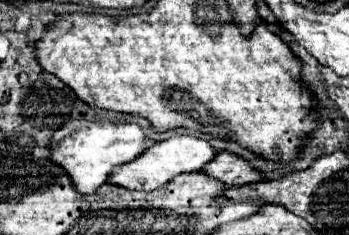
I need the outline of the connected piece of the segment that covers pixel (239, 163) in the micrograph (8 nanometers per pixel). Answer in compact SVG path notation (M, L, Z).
M221 151L211 163L207 163L207 167L203 167L203 171L225 185L247 185L263 179L263 175L251 167L247 159L229 151Z

